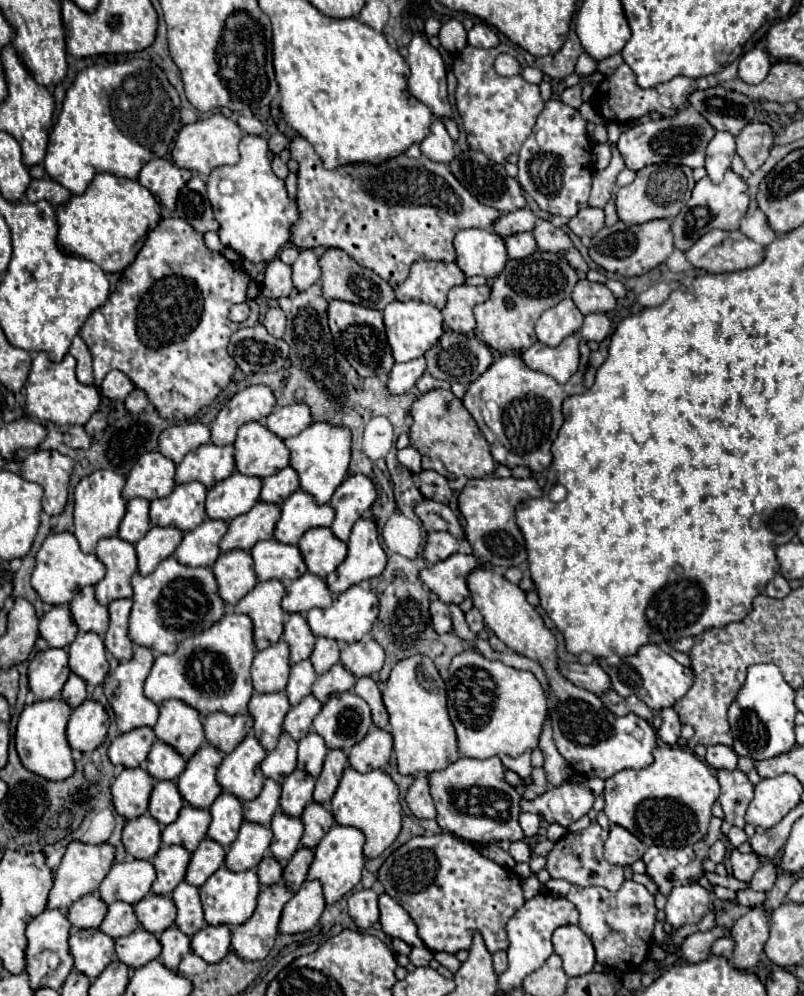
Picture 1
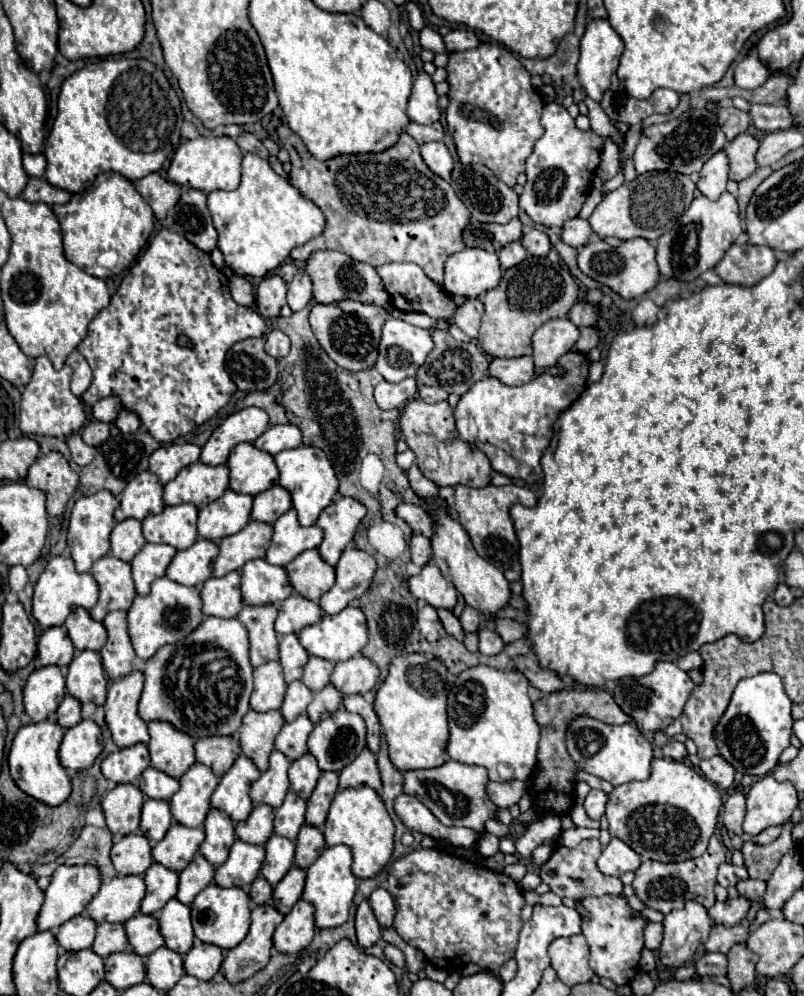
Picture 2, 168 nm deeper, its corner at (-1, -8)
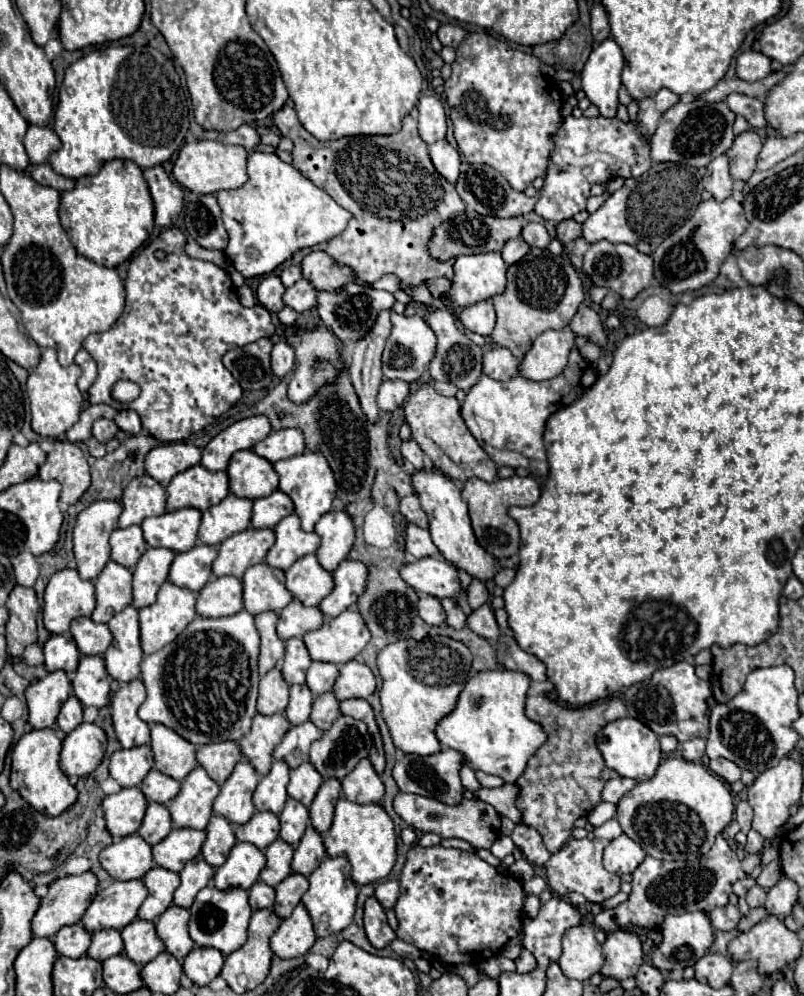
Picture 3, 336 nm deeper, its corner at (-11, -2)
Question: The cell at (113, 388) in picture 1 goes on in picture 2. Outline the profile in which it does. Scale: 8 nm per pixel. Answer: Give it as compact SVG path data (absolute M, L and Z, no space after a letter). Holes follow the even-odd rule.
M105 396L93 404L93 416L101 422L113 422L121 410L123 410L123 404L119 396Z

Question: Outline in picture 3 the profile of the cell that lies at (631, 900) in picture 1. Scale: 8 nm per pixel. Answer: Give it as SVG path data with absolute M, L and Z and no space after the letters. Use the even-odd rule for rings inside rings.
M619 928L617 932L609 934L607 940L603 942L603 956L605 956L605 966L601 968L603 976L617 980L631 978L637 974L643 962L641 938L635 932Z

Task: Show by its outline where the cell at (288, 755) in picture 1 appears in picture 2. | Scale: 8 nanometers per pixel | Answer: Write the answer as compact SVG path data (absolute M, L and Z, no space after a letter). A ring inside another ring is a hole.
M273 750L271 760L269 760L269 770L265 770L259 780L253 782L251 786L251 800L253 804L269 804L273 808L279 808L279 804L283 804L283 796L289 790L289 766L291 760L287 756L283 756L279 750Z

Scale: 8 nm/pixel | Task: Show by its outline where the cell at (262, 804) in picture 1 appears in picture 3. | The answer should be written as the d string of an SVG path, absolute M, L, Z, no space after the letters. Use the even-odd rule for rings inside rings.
M257 812L247 824L235 824L233 832L239 842L249 842L265 850L279 836L279 818L269 812Z

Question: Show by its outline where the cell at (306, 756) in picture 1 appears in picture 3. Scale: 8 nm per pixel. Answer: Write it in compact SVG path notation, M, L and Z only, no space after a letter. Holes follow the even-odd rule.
M305 762L299 768L291 770L287 794L289 794L289 798L299 800L303 806L309 806L321 786L321 782L323 782L321 774L317 774L317 770L313 768L311 762Z

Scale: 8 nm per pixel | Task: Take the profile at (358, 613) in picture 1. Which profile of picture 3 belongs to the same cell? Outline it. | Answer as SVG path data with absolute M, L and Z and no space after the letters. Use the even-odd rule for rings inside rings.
M345 610L337 618L327 618L319 630L307 632L303 642L311 660L345 664L353 660L369 642L371 634L355 610Z

